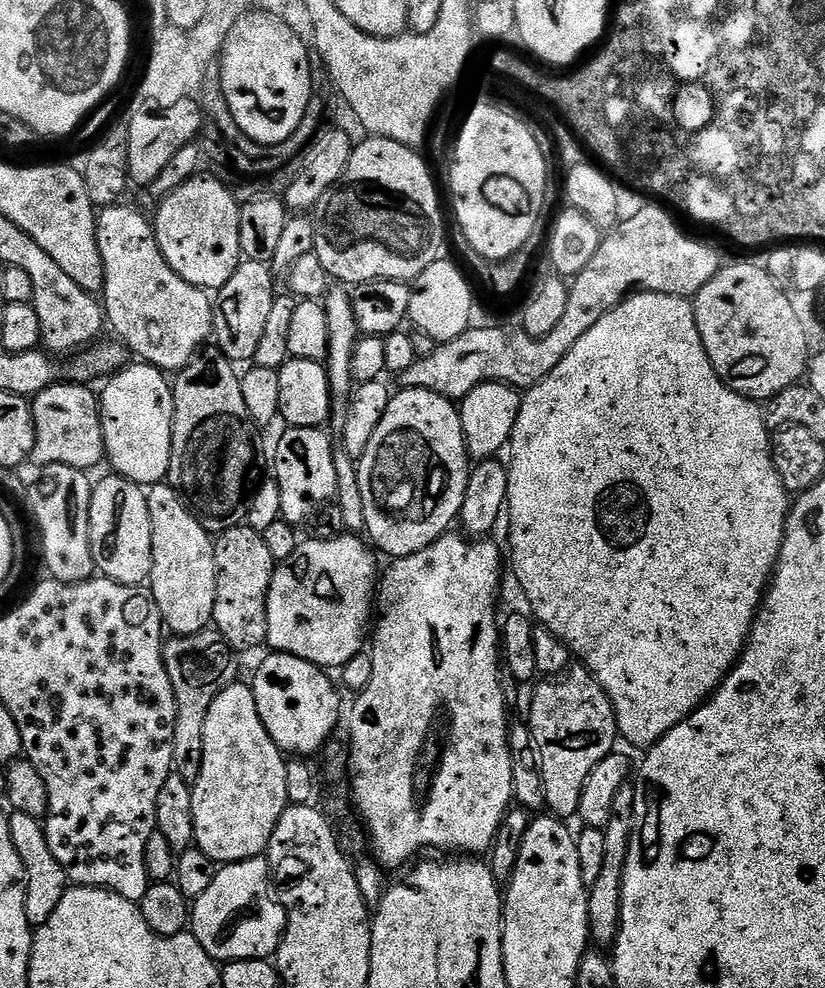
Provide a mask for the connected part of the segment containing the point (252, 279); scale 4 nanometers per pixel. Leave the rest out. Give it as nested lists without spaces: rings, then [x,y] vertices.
[[[244,260],[238,266],[234,278],[226,282],[214,296],[212,314],[212,331],[214,344],[227,360],[251,361],[258,350],[258,342],[262,342],[262,334],[266,330],[266,321],[270,315],[270,306],[274,306],[278,295],[276,284],[272,281],[273,269],[266,264],[253,260]]]

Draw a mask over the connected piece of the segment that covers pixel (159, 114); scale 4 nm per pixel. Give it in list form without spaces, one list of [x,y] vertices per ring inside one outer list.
[[[189,98],[174,102],[164,107],[140,106],[133,114],[128,126],[128,178],[133,185],[144,184],[150,186],[162,174],[166,162],[182,150],[182,146],[193,143],[197,139],[200,127],[206,124],[206,117],[197,101]]]

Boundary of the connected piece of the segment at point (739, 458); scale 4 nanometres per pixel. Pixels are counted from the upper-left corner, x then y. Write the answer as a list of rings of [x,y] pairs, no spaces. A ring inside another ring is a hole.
[[[640,290],[594,322],[594,326],[574,342],[574,350],[570,350],[570,354],[566,354],[566,358],[562,358],[538,386],[523,393],[512,431],[511,452],[512,457],[506,460],[506,524],[508,520],[512,568],[532,607],[531,615],[543,627],[549,628],[604,687],[616,711],[619,735],[623,739],[625,736],[634,747],[647,750],[691,716],[735,668],[752,635],[756,613],[780,559],[790,511],[790,493],[772,461],[772,442],[765,413],[757,401],[739,396],[720,381],[698,334],[692,304],[685,297]]]

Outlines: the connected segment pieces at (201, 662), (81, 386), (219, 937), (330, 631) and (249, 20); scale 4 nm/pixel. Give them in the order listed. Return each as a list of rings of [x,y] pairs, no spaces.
[[[205,630],[189,636],[172,636],[165,643],[164,665],[174,686],[176,699],[172,763],[175,775],[183,780],[195,782],[202,770],[206,714],[214,698],[218,698],[218,694],[222,694],[226,686],[237,683],[235,658],[237,659],[233,648],[224,641],[223,634],[215,630]]]
[[[57,382],[46,390],[42,390],[31,401],[34,414],[34,426],[36,427],[36,449],[32,451],[31,459],[37,460],[40,466],[49,464],[61,464],[81,470],[93,470],[106,460],[104,451],[104,431],[102,430],[102,418],[100,417],[100,401],[97,393],[91,392],[89,385],[84,382]]]
[[[264,856],[223,865],[214,882],[190,908],[190,932],[217,962],[268,960],[280,950],[288,912],[280,903]]]
[[[348,535],[333,540],[309,538],[277,563],[268,591],[269,649],[287,652],[325,670],[340,670],[365,647],[378,568],[376,572],[373,549],[363,539]]]
[[[257,10],[241,16],[226,35],[218,57],[220,85],[234,122],[255,144],[265,146],[288,144],[302,118],[313,107],[308,48],[278,16]]]

